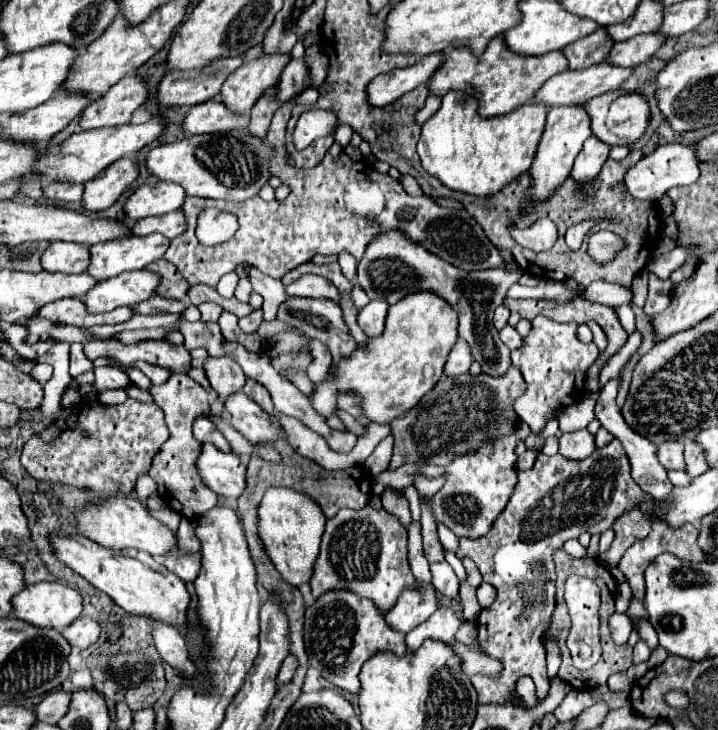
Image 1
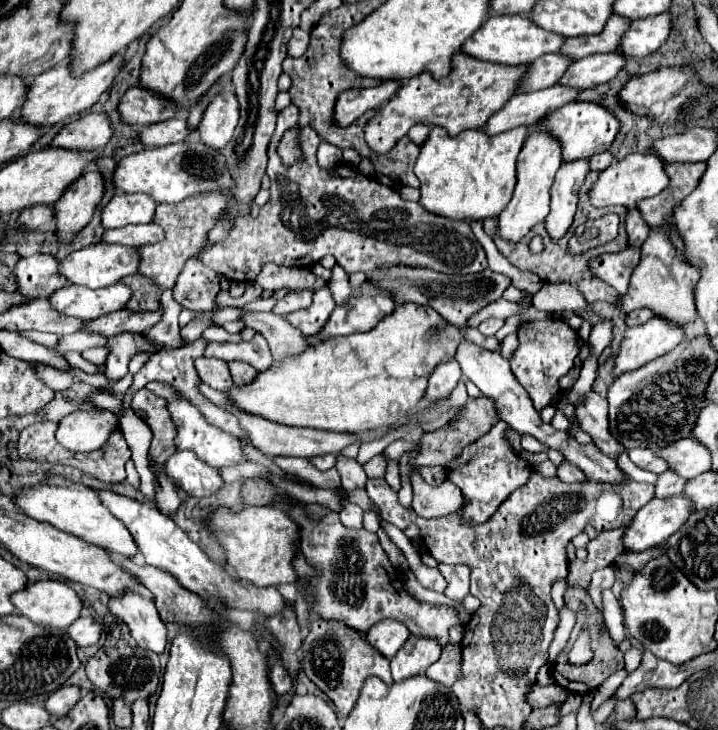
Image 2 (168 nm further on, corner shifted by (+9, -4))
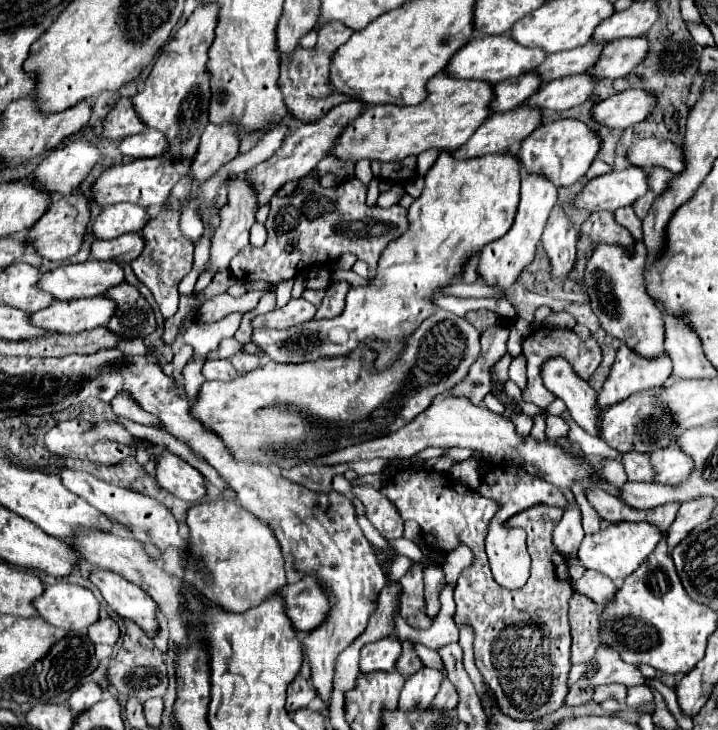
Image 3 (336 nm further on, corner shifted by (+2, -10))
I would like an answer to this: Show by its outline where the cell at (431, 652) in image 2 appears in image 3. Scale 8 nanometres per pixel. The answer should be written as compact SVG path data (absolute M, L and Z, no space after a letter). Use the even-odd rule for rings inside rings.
M422 668L414 676L410 676L402 688L400 694L400 710L412 712L412 710L426 710L434 696L440 690L440 684L444 680L444 674L436 668Z

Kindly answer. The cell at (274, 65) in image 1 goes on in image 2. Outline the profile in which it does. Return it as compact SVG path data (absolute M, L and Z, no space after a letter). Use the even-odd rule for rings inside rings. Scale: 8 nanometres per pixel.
M233 90L219 92L207 110L203 112L203 120L199 122L199 138L211 148L221 150L233 136L233 130L239 120L239 104Z

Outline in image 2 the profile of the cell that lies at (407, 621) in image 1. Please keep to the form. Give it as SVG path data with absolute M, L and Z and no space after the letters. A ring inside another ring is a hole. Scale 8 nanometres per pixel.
M381 620L381 624L373 624L373 628L369 628L367 642L373 644L373 648L377 648L383 656L393 658L409 634L409 628L405 628L399 620Z

